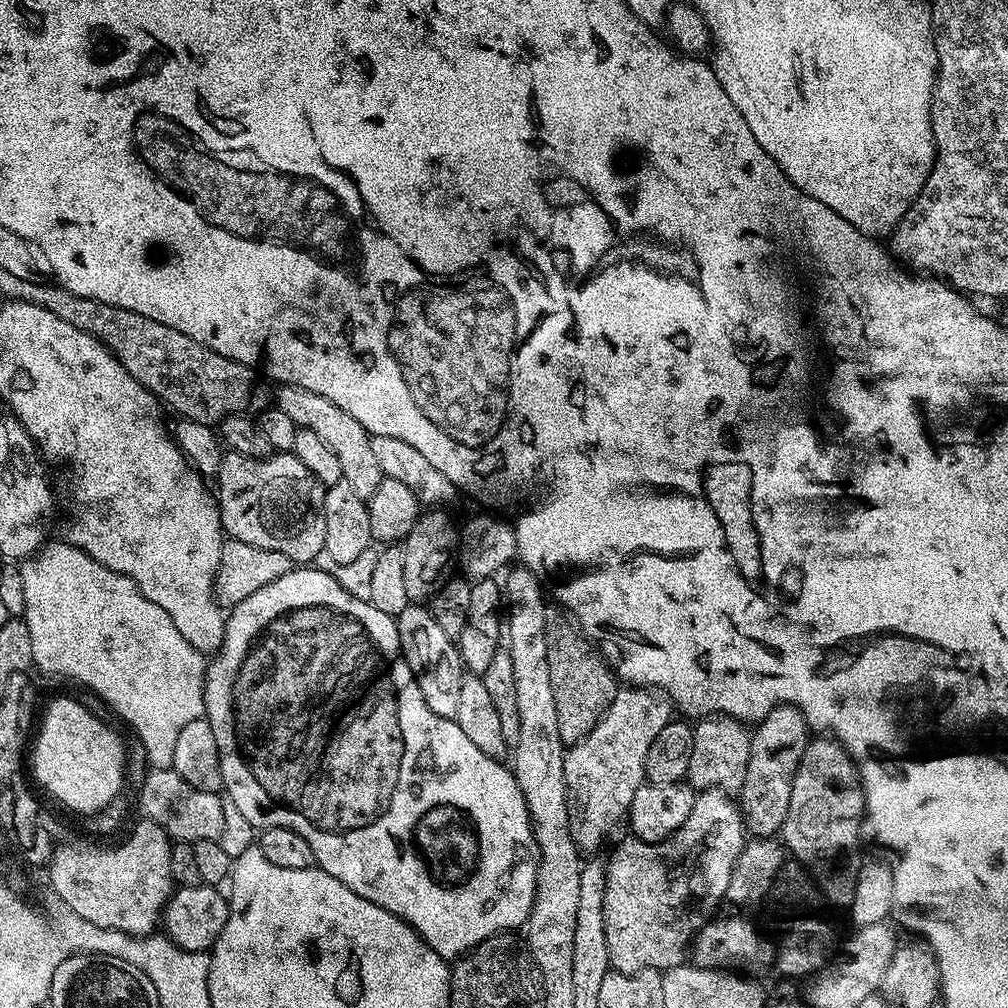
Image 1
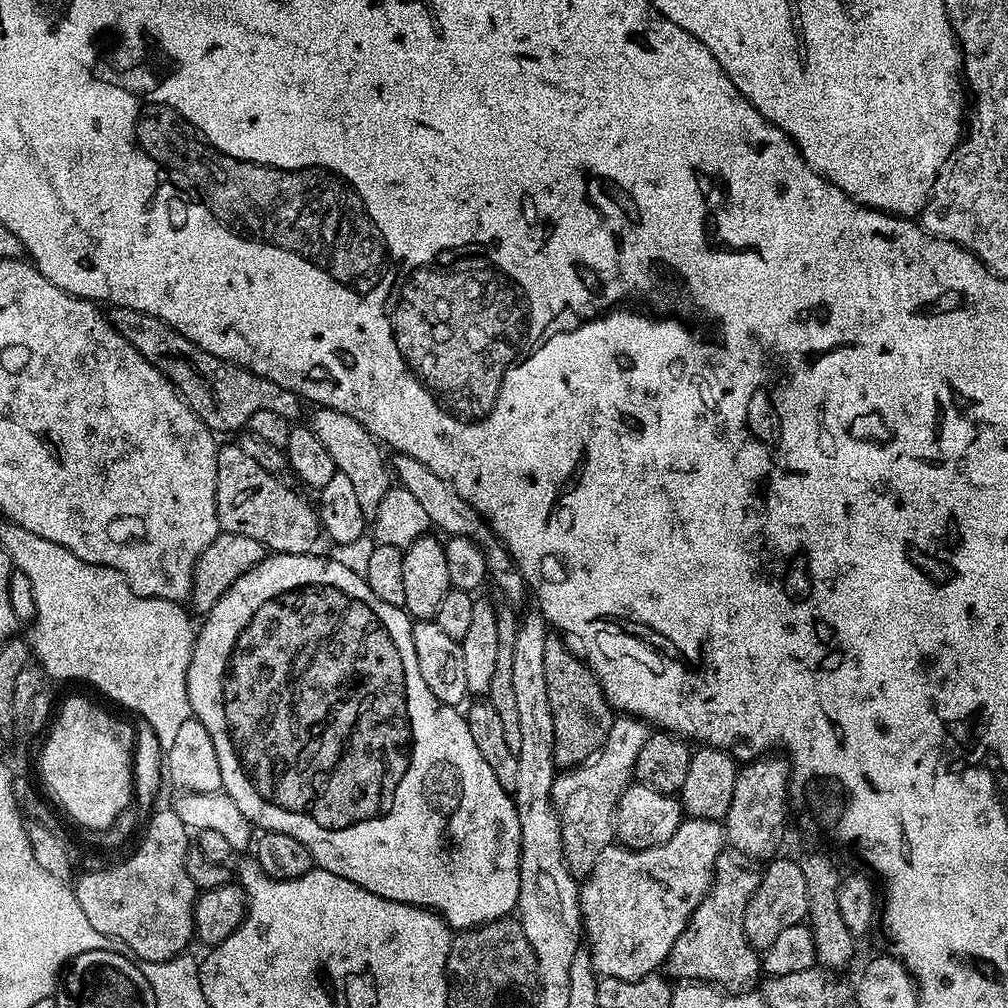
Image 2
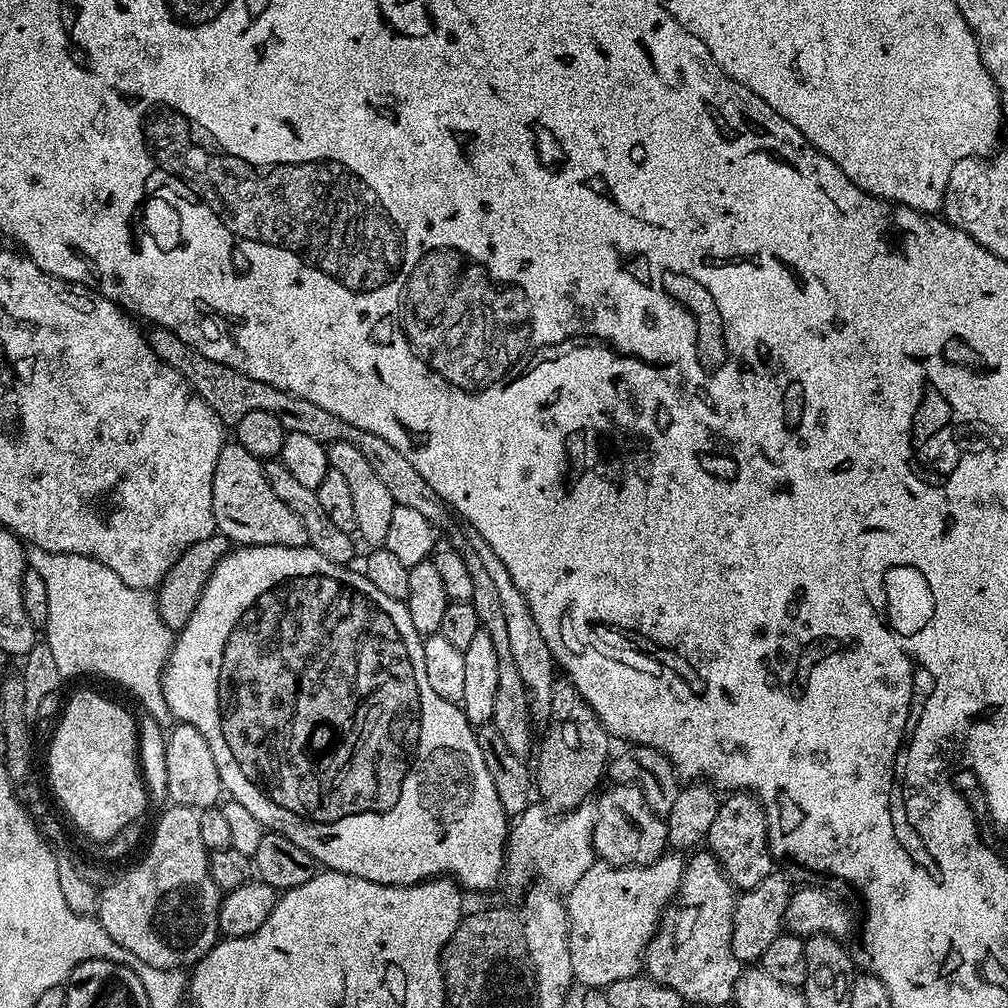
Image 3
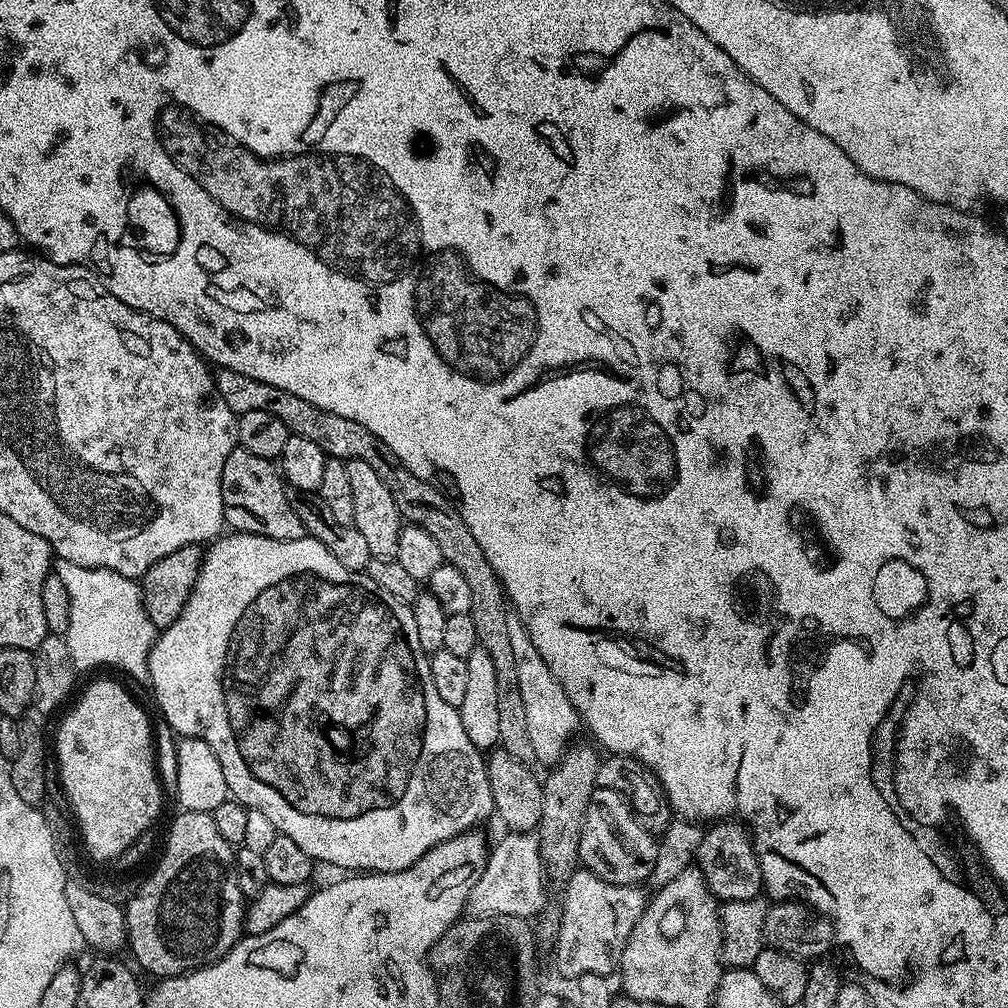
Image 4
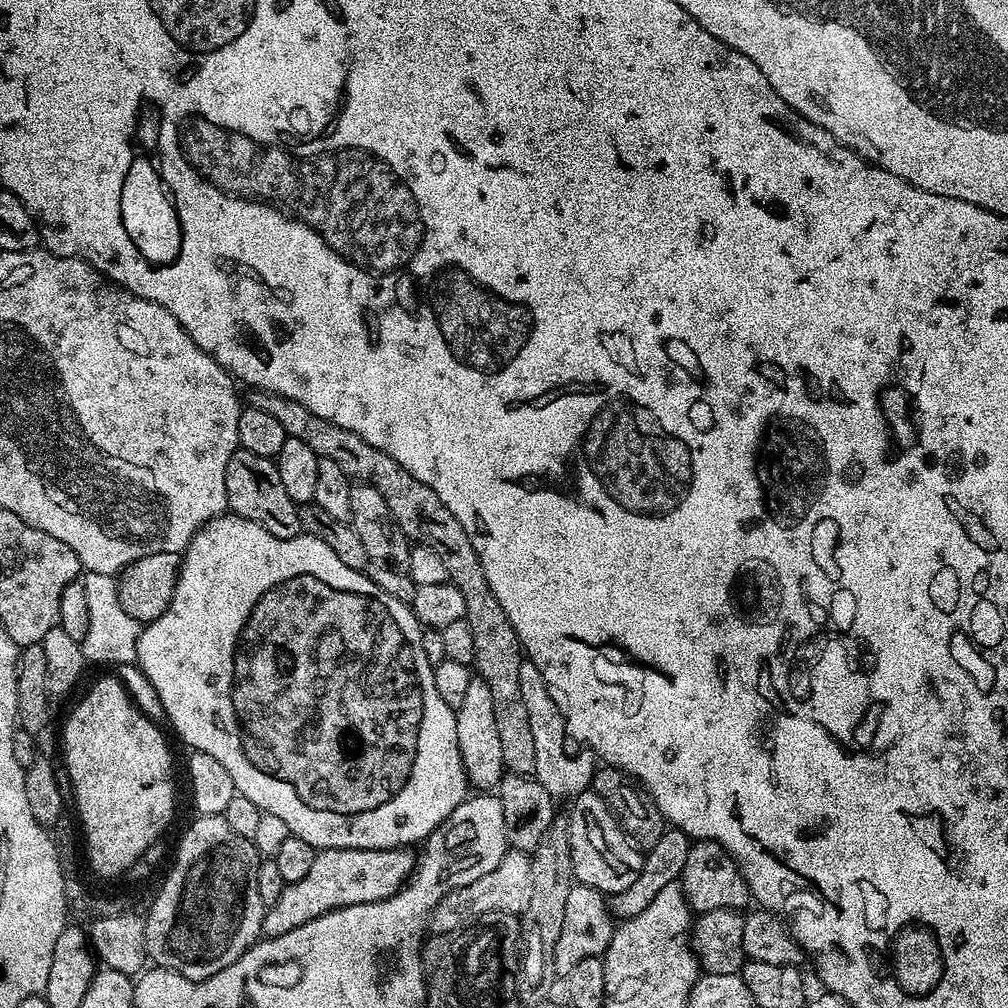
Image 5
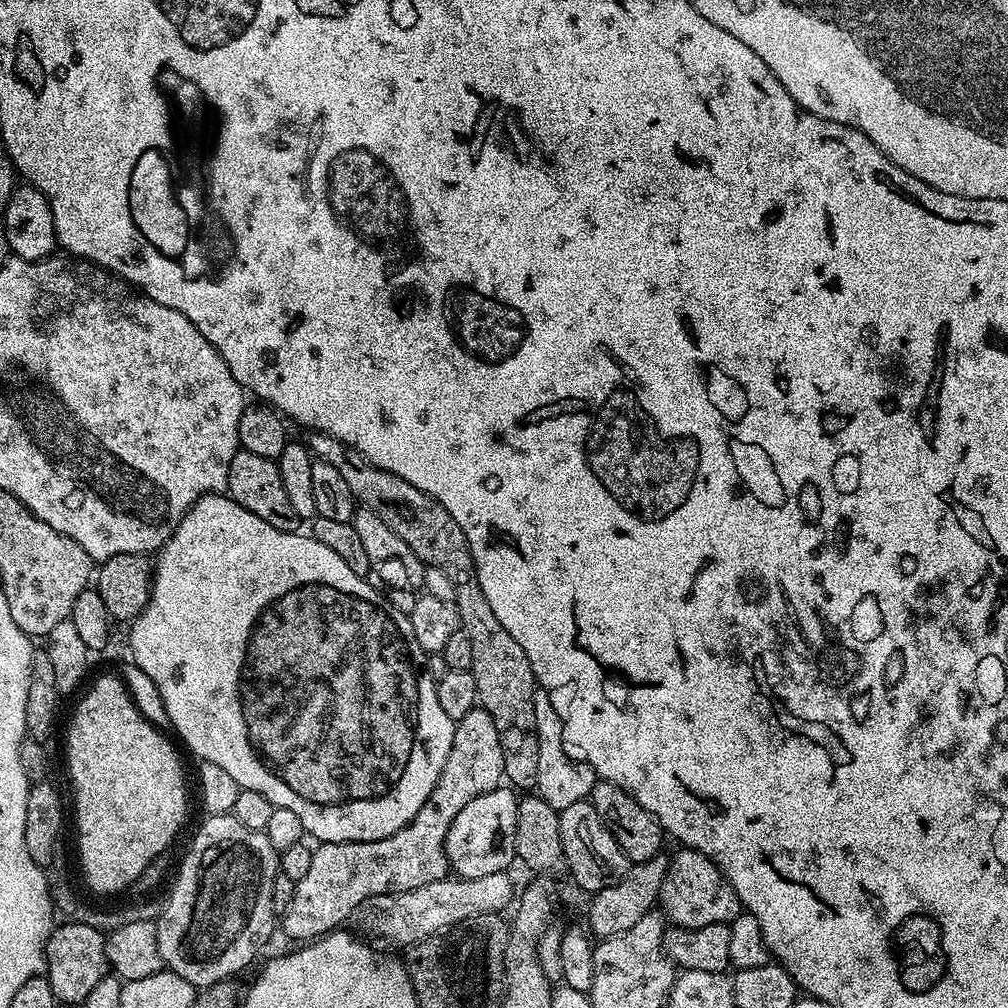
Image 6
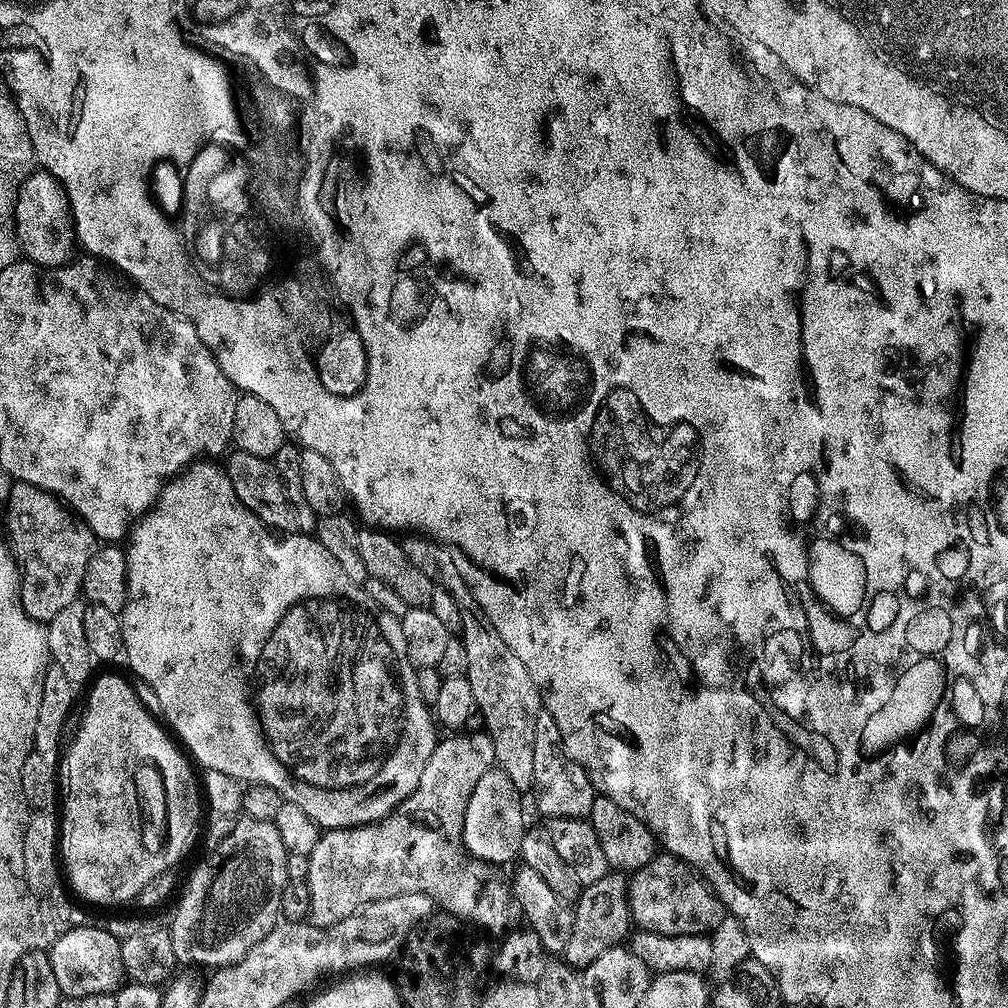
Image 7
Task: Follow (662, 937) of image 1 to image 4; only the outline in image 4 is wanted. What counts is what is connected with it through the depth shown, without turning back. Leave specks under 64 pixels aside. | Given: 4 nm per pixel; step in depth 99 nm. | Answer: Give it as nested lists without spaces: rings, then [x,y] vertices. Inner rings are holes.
[[[578,870],[563,885],[564,909],[559,909],[560,930],[554,937],[556,943],[556,968],[564,976],[575,978],[582,974],[602,974],[611,977],[620,967],[623,948],[635,930],[646,905],[644,888],[634,884],[611,884],[587,870]]]

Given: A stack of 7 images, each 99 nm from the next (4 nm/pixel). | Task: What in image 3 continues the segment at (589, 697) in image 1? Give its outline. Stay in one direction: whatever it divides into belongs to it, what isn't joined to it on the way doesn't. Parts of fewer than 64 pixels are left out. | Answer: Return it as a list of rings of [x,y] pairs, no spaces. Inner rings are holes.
[[[567,678],[557,679],[546,727],[544,741],[539,741],[534,756],[534,788],[549,809],[563,814],[585,803],[591,797],[588,795],[601,787],[600,779],[605,779],[610,759],[610,737],[598,714]]]

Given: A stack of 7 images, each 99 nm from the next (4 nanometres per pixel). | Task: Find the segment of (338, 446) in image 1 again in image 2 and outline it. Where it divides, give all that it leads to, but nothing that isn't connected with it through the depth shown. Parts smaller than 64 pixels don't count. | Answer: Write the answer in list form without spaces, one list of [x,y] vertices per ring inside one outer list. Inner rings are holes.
[[[319,406],[311,410],[313,412],[310,427],[316,433],[318,442],[322,442],[322,446],[326,448],[326,454],[334,458],[336,471],[346,474],[346,479],[352,483],[365,518],[375,516],[378,502],[382,502],[382,498],[388,493],[390,487],[390,468],[386,463],[386,456],[384,460],[385,449],[375,436],[371,436],[360,423],[350,418],[345,412]]]

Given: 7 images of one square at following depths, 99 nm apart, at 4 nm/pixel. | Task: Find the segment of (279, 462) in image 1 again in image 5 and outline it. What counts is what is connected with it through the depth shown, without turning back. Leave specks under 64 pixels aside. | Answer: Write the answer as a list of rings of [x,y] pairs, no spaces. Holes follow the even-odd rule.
[[[237,448],[230,462],[226,462],[226,498],[231,515],[258,522],[258,526],[270,530],[274,538],[289,540],[301,535],[300,509],[290,494],[286,494],[286,486],[282,486],[282,474],[278,474],[275,459]]]

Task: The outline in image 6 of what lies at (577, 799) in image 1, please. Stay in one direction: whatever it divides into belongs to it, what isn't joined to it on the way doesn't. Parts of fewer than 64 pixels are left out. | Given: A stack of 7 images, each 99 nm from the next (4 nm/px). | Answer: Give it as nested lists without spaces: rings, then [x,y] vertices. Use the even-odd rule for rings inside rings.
[[[503,871],[491,872],[485,876],[445,878],[426,882],[414,890],[390,891],[384,896],[371,896],[362,905],[364,920],[378,939],[385,940],[388,944],[397,944],[404,950],[431,936],[447,933],[465,922],[503,913],[503,908],[508,903],[511,905],[514,900],[512,880],[508,875],[507,871]]]

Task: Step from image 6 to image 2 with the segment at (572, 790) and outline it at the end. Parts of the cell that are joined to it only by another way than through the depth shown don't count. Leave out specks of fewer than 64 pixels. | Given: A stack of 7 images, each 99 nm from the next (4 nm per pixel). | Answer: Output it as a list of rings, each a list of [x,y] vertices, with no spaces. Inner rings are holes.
[[[399,454],[393,455],[393,457],[393,460],[392,457],[390,460],[390,472],[395,483],[399,487],[410,490],[410,495],[423,507],[429,525],[433,529],[441,528],[445,537],[461,536],[462,538],[468,538],[470,542],[474,542],[484,549],[486,570],[488,571],[487,579],[489,581],[493,580],[500,587],[500,592],[509,600],[505,600],[509,605],[516,606],[516,603],[523,596],[526,596],[524,579],[520,569],[512,561],[512,555],[508,553],[503,544],[498,542],[496,533],[488,527],[488,523],[482,518],[482,514],[478,514],[478,510],[474,510],[474,506],[470,506],[447,482],[438,478],[438,474],[434,474],[428,466],[418,462],[416,458]]]

